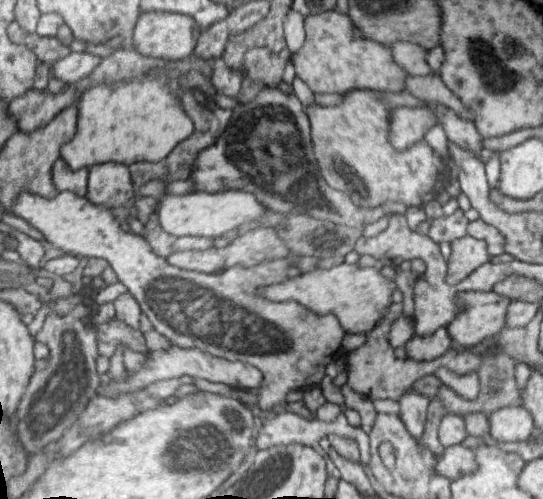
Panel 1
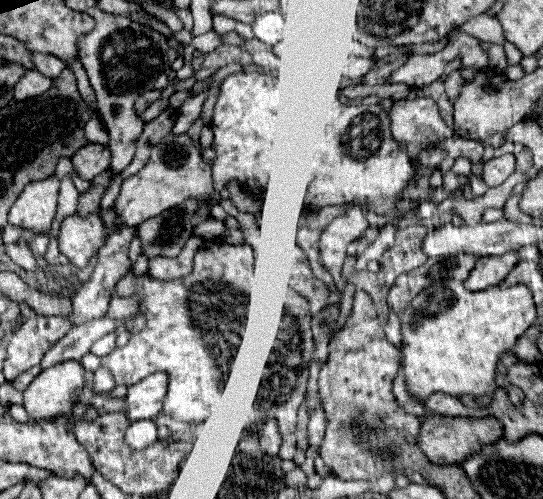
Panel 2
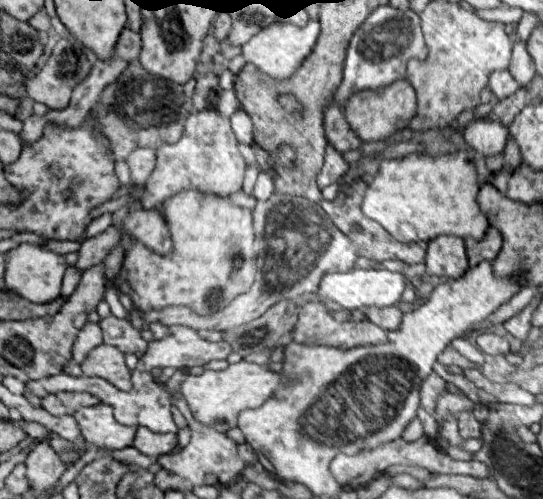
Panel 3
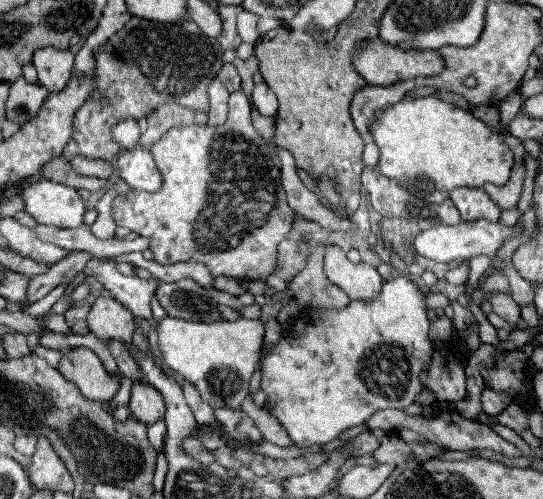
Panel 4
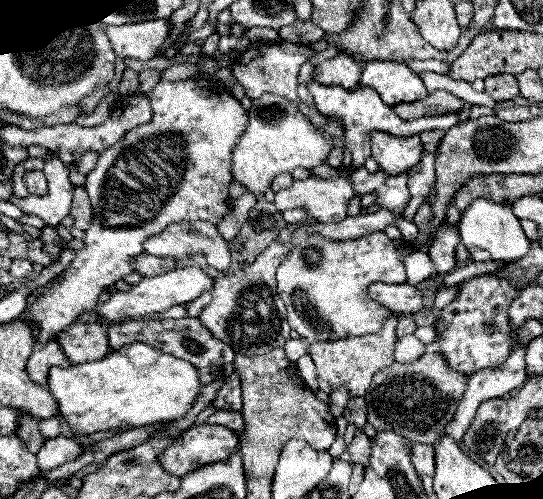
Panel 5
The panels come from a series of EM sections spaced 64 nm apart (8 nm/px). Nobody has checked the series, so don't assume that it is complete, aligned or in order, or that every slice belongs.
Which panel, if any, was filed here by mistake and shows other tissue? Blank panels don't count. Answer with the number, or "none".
none

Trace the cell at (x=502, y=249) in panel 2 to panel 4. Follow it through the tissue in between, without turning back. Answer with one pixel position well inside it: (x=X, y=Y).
(x=462, y=243)

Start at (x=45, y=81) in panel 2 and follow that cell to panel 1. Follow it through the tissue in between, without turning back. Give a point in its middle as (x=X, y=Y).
(x=516, y=425)

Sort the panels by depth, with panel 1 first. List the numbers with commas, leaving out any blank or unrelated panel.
1, 3, 5, 4, 2

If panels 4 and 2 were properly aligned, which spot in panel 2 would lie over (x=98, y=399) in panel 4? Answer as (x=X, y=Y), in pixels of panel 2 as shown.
(x=42, y=180)

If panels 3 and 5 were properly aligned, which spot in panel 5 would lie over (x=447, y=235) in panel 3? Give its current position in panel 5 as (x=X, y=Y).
(x=89, y=362)

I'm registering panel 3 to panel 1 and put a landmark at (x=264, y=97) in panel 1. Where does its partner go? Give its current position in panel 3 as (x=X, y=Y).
(x=288, y=191)

